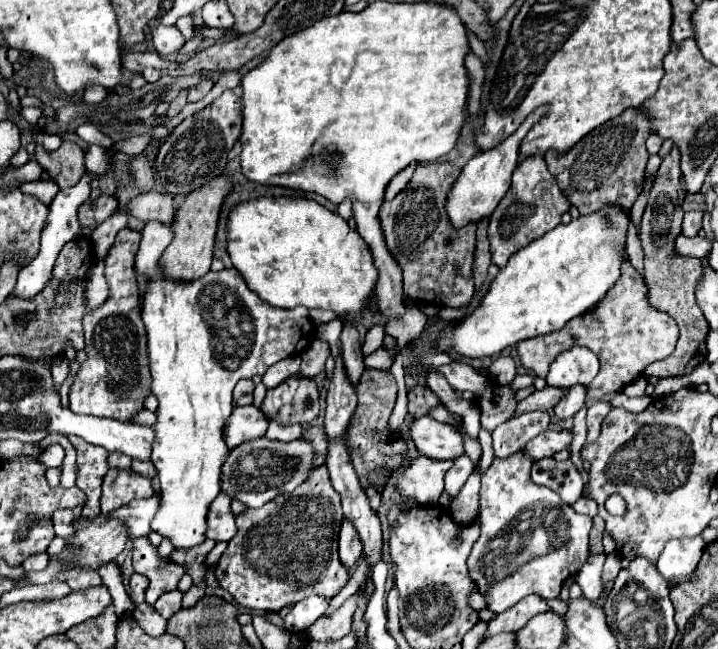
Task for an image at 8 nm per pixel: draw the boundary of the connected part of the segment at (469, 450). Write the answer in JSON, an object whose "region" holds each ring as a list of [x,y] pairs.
{"region":[[[464,434],[464,442],[466,442],[466,454],[470,456],[472,462],[476,462],[476,460],[480,458],[480,454],[482,454],[482,448],[480,448],[478,440],[472,440],[472,438],[468,438],[468,436]]]}

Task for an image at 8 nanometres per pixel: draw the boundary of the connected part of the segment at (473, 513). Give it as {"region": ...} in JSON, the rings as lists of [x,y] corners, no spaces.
{"region":[[[476,464],[460,494],[450,504],[450,514],[458,524],[470,524],[478,516],[478,492],[480,492],[480,466]]]}

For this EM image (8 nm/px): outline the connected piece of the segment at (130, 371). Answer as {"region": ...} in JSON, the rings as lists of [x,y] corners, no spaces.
{"region":[[[122,228],[114,246],[106,256],[104,278],[108,282],[108,300],[84,314],[84,336],[88,360],[80,366],[78,376],[70,388],[70,410],[74,414],[90,414],[98,418],[114,418],[132,422],[132,418],[144,410],[144,400],[150,396],[150,368],[146,328],[140,318],[140,292],[134,274],[134,254],[138,250],[140,234],[130,228]]]}

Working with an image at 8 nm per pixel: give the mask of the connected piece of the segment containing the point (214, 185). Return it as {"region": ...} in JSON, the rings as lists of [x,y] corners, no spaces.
{"region":[[[218,176],[218,178],[210,180],[208,184],[200,186],[198,190],[194,190],[192,194],[186,196],[186,200],[182,202],[182,206],[176,212],[176,220],[174,220],[174,226],[172,226],[174,240],[166,248],[166,252],[162,254],[162,260],[160,260],[170,278],[196,280],[196,278],[202,278],[210,270],[220,210],[222,210],[222,204],[224,204],[226,196],[232,190],[234,190],[234,182],[226,176]]]}

